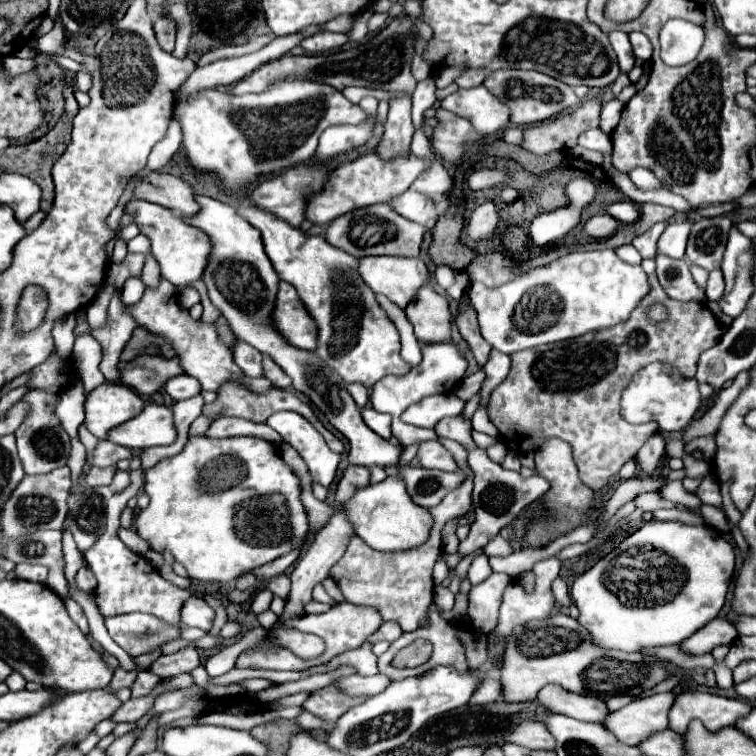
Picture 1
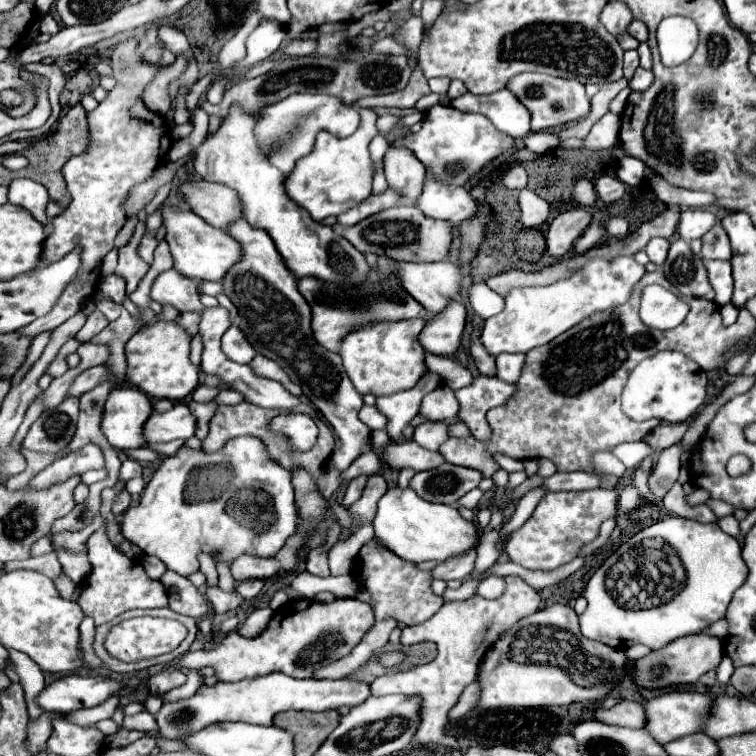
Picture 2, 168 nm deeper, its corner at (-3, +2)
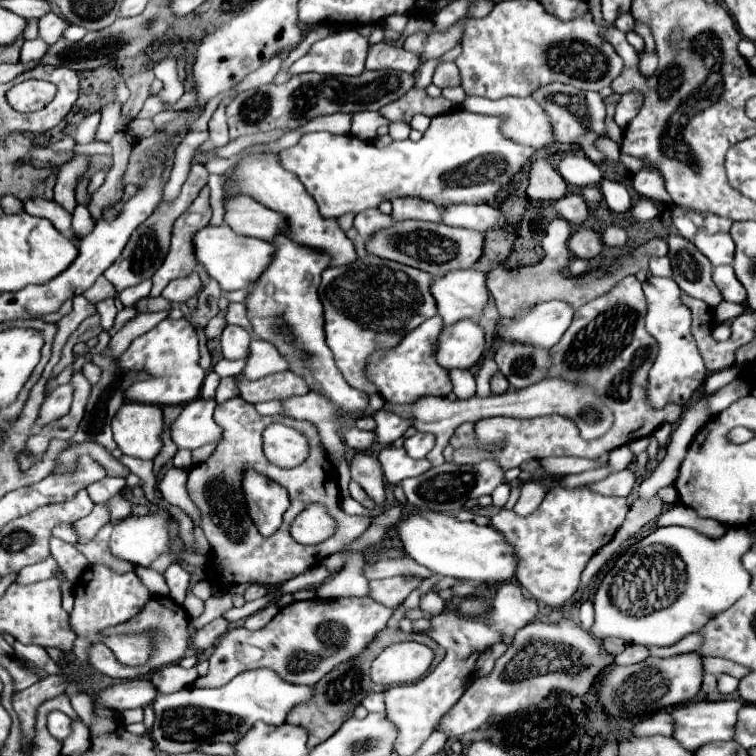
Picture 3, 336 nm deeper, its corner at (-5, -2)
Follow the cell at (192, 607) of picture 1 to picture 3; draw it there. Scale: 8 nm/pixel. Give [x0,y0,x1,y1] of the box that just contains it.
[164,565,190,605]

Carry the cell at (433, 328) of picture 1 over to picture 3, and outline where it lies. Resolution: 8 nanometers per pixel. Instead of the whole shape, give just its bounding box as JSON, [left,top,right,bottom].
[436,319,484,369]

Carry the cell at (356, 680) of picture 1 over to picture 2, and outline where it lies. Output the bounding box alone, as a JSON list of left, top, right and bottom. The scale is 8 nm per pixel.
[156,673,368,739]

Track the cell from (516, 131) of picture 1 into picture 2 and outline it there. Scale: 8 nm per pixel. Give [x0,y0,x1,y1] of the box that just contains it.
[524,131,562,153]

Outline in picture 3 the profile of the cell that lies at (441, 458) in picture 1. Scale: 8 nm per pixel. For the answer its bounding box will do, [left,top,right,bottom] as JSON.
[378,445,432,485]

